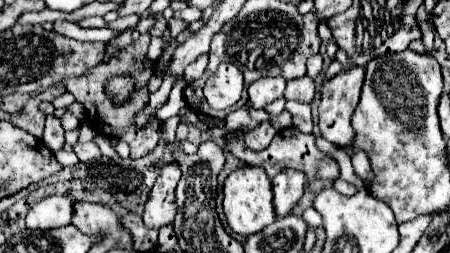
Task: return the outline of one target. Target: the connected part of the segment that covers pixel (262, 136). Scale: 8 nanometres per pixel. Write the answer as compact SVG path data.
M263 122L259 128L255 128L255 130L245 134L245 144L251 150L263 150L273 140L275 134L277 134L277 130L273 128L273 124L271 122Z

